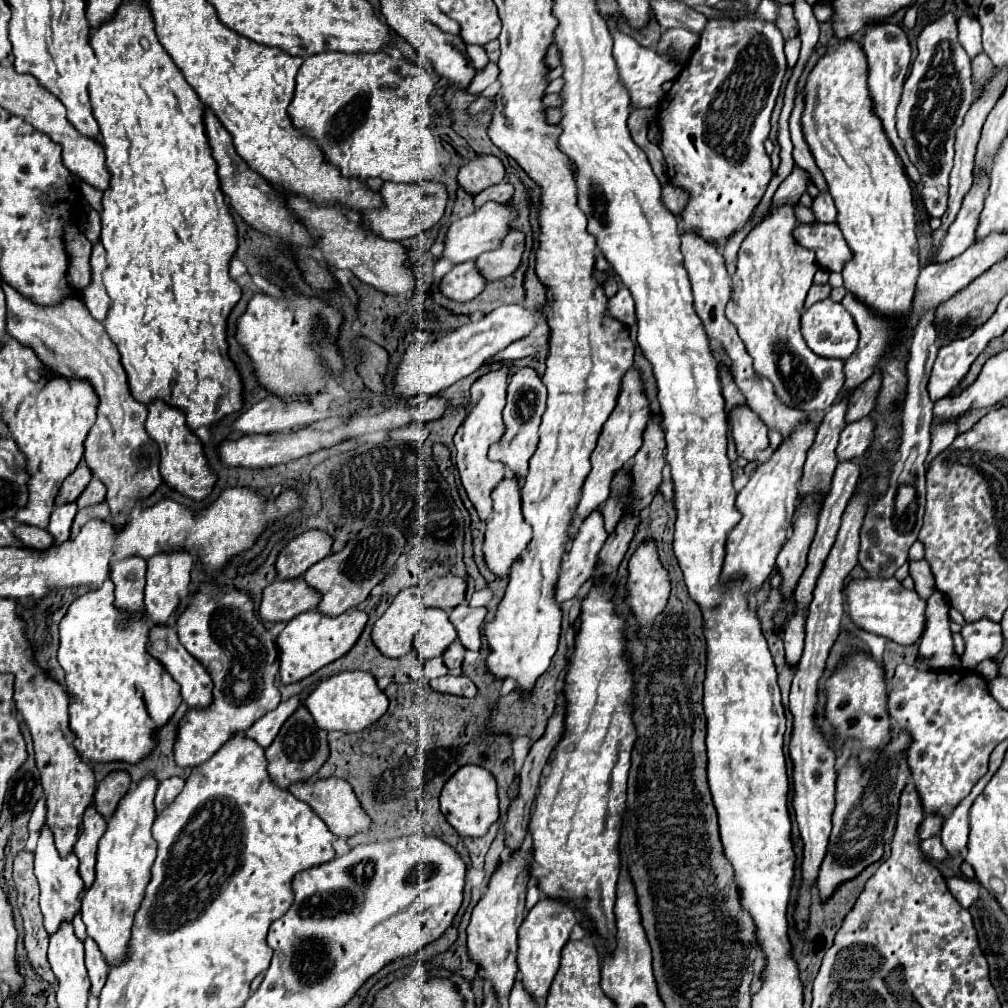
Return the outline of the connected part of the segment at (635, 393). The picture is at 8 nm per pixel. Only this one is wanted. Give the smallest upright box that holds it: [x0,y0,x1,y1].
[570,367,650,539]

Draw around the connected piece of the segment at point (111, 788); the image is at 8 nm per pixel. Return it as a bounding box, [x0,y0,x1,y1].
[94,771,132,819]

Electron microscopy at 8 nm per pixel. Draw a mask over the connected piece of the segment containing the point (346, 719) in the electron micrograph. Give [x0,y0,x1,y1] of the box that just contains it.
[306,671,388,733]

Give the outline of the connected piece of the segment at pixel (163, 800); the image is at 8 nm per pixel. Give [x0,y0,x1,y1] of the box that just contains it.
[156,777,184,813]

